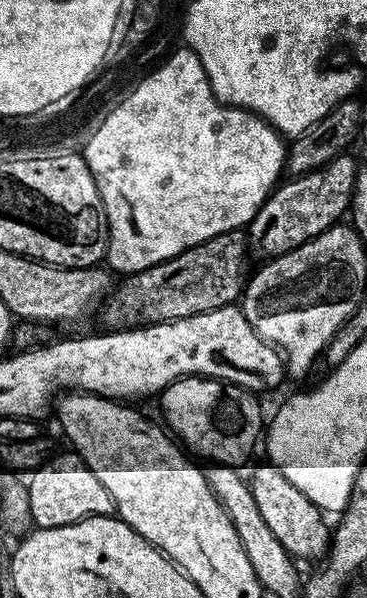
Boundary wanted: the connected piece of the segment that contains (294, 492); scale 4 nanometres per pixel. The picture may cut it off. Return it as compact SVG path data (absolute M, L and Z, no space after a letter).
M271 464L256 466L250 474L250 485L254 501L258 504L258 512L262 512L262 520L266 520L270 532L278 536L278 544L286 548L286 552L292 555L293 559L320 558L323 559L330 549L330 526L324 523L321 507L312 503L309 498L286 476L282 476L280 469Z

